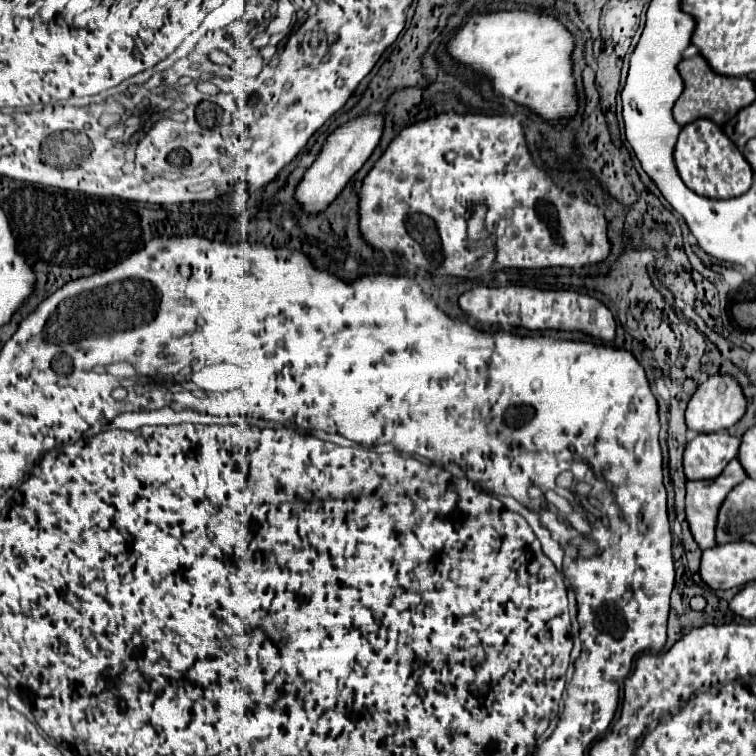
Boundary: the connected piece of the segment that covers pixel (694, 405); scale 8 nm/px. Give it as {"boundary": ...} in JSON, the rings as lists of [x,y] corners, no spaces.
{"boundary":[[[709,376],[691,396],[685,412],[685,422],[687,428],[695,432],[719,432],[739,422],[745,410],[747,410],[747,400],[743,396],[743,390],[731,376]]]}

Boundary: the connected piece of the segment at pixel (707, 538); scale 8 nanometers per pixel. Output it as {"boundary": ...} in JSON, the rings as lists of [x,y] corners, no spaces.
{"boundary":[[[735,458],[717,478],[687,482],[687,498],[685,498],[687,522],[701,550],[715,546],[715,522],[719,506],[725,500],[725,496],[745,478],[747,474],[741,468],[739,460]]]}

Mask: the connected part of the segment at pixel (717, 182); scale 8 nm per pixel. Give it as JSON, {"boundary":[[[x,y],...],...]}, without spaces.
{"boundary":[[[699,118],[681,128],[675,146],[675,164],[681,180],[699,196],[705,198],[735,198],[749,190],[753,180],[753,170],[737,150],[737,146],[723,134],[723,130],[707,120]]]}

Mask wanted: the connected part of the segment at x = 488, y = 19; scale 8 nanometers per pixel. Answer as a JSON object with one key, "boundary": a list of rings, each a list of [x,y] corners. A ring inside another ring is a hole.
{"boundary":[[[531,12],[473,14],[449,42],[449,54],[493,80],[495,90],[527,104],[551,122],[565,122],[577,112],[575,84],[571,76],[573,36],[551,16]]]}

